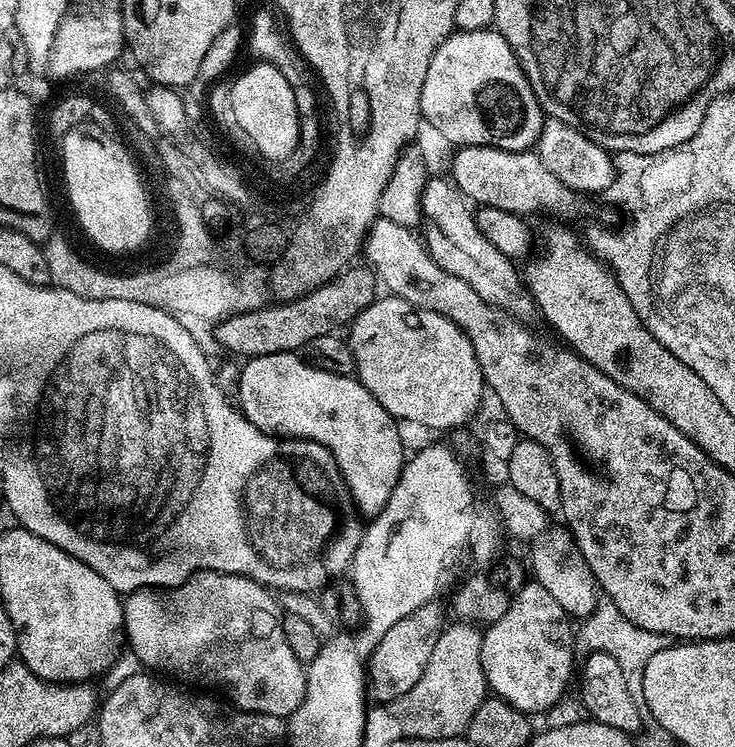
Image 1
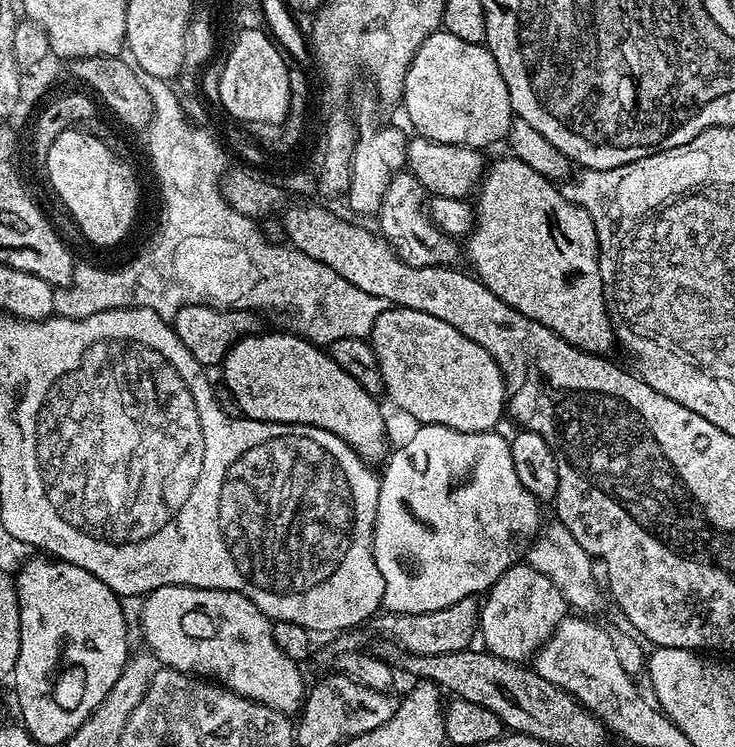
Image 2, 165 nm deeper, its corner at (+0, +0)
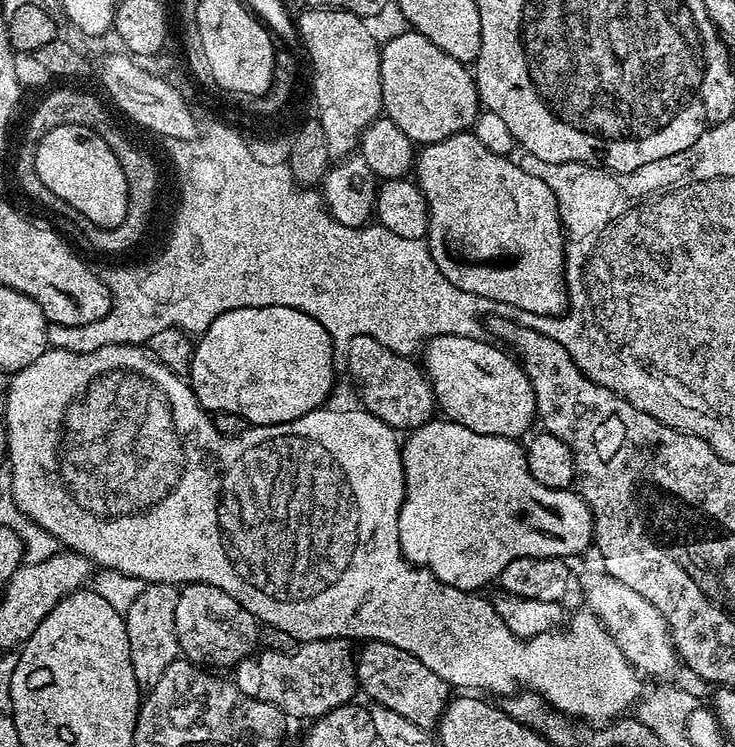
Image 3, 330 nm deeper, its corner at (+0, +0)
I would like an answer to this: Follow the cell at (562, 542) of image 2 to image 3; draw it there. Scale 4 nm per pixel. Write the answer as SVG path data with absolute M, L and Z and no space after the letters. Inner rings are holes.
M603 570L592 572L584 580L584 600L587 611L595 614L606 626L606 630L626 654L626 658L632 663L637 673L650 676L668 676L678 668L678 655L675 645L672 644L672 636L668 632L668 624L658 614L642 594L635 590L630 590L630 586L625 586L618 582L618 578L608 575Z

